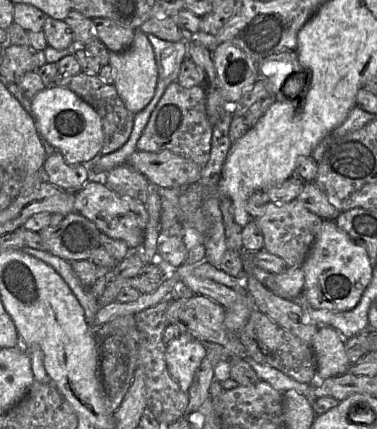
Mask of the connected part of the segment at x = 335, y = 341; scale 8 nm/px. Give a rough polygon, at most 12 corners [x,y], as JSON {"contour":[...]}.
{"contour":[[319,326],[311,348],[317,380],[347,373],[345,339]]}

